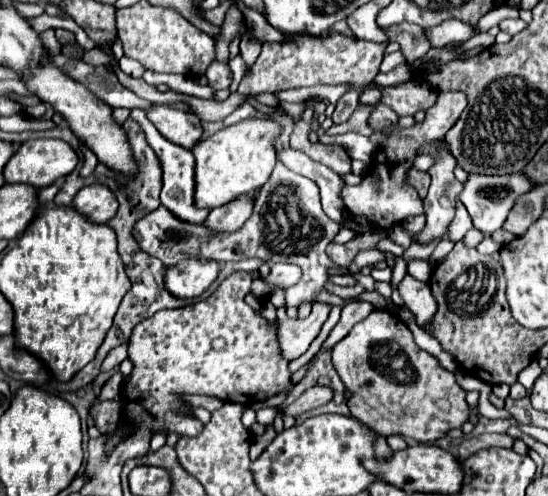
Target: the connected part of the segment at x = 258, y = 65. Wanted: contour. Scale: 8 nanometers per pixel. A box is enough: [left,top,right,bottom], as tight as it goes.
[238,34,386,96]

